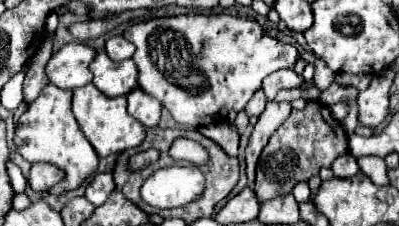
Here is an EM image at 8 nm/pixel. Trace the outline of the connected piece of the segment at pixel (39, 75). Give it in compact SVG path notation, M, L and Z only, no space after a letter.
M46 38L44 44L42 44L42 48L38 50L38 54L34 56L30 68L26 70L26 78L24 78L24 84L22 84L22 88L24 88L24 100L28 104L34 102L38 98L40 90L50 82L48 76L46 76L46 72L44 72L50 56L52 56L52 38Z

